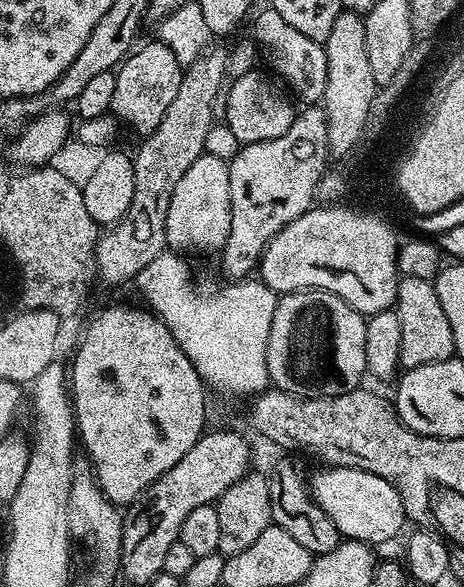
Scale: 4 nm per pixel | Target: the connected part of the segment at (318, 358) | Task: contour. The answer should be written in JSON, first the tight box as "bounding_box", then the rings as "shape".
{"bounding_box":[266,290,368,400],"shape":[[[305,290],[303,292],[286,292],[277,299],[274,306],[274,318],[270,322],[270,338],[266,338],[266,370],[268,371],[268,379],[271,387],[281,388],[284,392],[294,394],[298,398],[306,400],[317,400],[323,396],[337,396],[338,394],[346,394],[352,392],[356,388],[361,387],[362,381],[365,379],[368,367],[366,366],[366,326],[367,319],[358,310],[354,310],[346,302],[342,302],[342,298],[338,298],[329,292],[319,290]]]}

